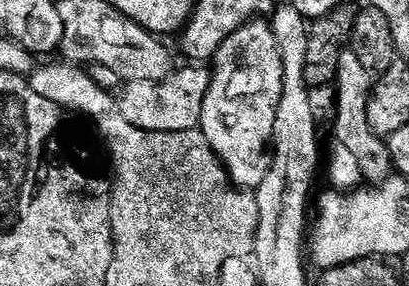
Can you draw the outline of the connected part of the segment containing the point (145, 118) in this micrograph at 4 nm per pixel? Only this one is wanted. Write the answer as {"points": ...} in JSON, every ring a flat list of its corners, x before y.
{"points":[[205,67,178,68,163,81,127,81,119,93,123,119,143,131,191,131,201,124,203,99,207,99,210,70]]}

